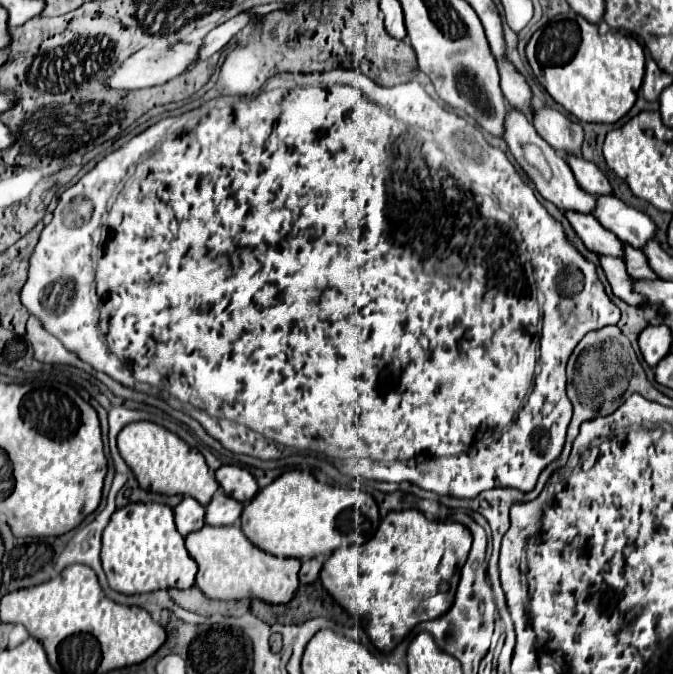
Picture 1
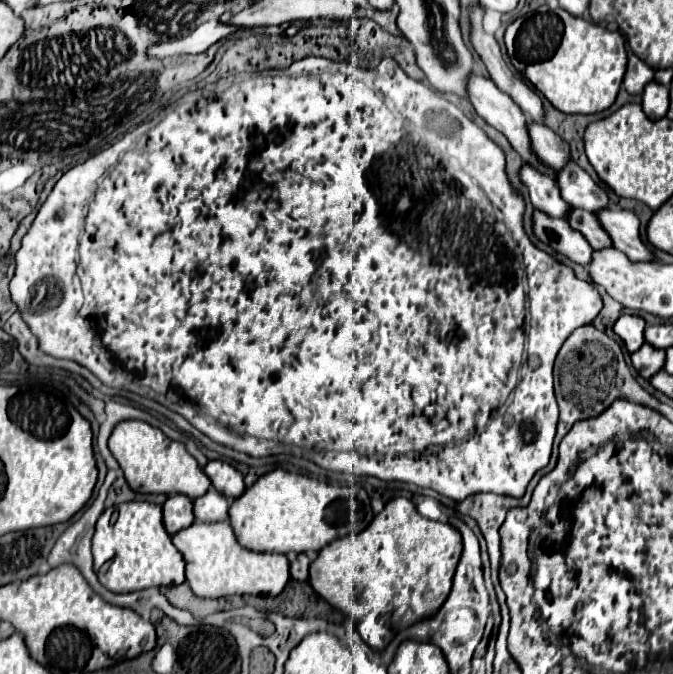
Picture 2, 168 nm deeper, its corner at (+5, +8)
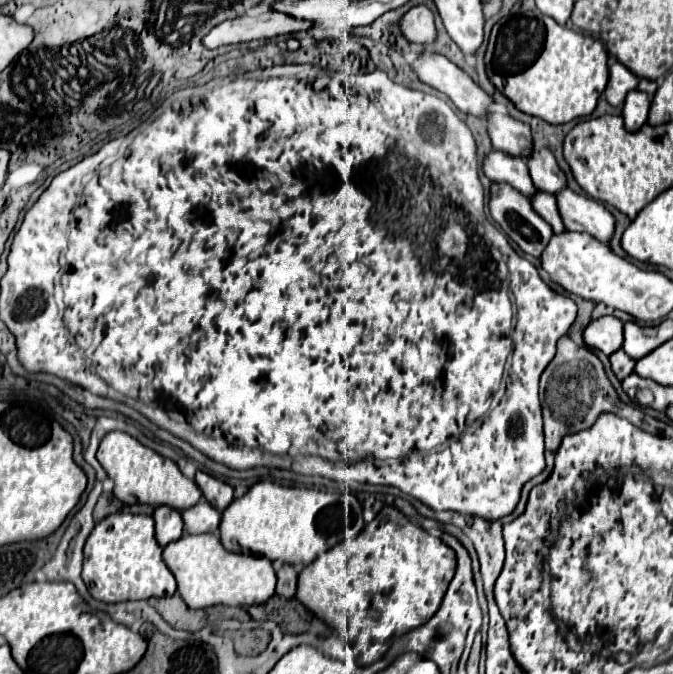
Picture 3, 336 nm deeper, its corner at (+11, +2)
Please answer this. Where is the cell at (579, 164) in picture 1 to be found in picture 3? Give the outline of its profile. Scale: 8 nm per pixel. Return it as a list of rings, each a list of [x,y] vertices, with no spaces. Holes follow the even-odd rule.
[[[488,112],[484,120],[490,142],[496,150],[510,152],[512,156],[522,156],[522,158],[524,152],[530,152],[528,146],[532,146],[532,136],[528,124],[496,112]]]

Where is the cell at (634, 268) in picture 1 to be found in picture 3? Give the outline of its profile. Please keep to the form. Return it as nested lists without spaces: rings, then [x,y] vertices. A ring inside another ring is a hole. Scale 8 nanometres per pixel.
[[[536,190],[536,196],[530,196],[530,204],[532,204],[532,208],[536,208],[536,212],[540,212],[540,216],[544,216],[544,220],[548,220],[548,224],[552,224],[552,230],[556,234],[564,232],[564,224],[560,220],[556,200],[552,194]]]

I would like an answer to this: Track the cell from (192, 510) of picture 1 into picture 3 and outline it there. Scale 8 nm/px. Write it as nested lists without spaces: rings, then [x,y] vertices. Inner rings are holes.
[[[158,506],[152,518],[156,522],[156,540],[162,548],[182,536],[184,524],[182,524],[182,516],[178,510],[168,508],[168,506]]]

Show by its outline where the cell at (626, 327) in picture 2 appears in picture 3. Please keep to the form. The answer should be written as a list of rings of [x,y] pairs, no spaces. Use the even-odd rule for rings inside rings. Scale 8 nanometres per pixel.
[[[600,316],[596,320],[590,320],[582,332],[582,338],[588,348],[596,348],[610,356],[622,346],[622,322],[616,316]]]

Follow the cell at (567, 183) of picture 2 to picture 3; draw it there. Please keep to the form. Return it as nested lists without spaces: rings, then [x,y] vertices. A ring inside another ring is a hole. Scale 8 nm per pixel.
[[[534,146],[532,152],[526,156],[528,174],[532,176],[532,182],[538,190],[546,190],[550,194],[556,194],[558,190],[566,188],[566,176],[558,168],[552,152],[548,148]]]

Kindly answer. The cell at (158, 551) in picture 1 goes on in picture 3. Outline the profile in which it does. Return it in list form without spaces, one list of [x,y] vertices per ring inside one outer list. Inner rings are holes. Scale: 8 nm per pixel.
[[[112,514],[98,522],[84,546],[82,580],[92,598],[110,604],[172,596],[176,592],[176,580],[162,560],[162,548],[154,538],[152,516]]]

